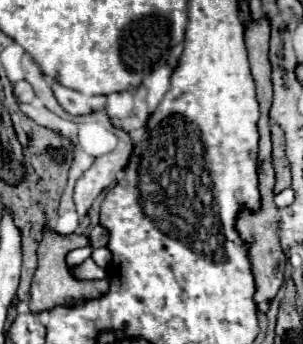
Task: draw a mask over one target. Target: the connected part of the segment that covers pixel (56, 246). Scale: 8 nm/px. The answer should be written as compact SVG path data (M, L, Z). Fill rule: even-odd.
M46 227L42 229L42 241L38 245L38 267L36 267L36 273L32 279L30 301L28 301L32 313L40 313L40 311L52 309L56 305L78 305L86 299L100 297L108 291L108 287L110 287L108 281L78 281L66 269L66 261L64 261L66 253L72 249L78 249L78 247L86 247L86 245L90 245L90 243L84 235L78 235L78 233L58 235Z

